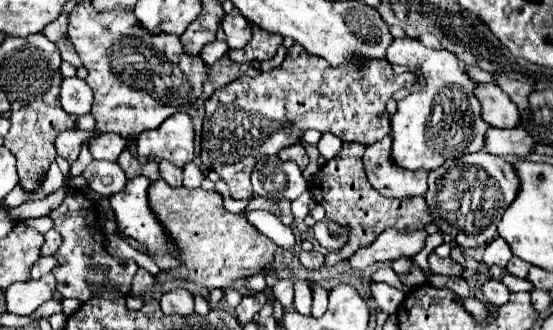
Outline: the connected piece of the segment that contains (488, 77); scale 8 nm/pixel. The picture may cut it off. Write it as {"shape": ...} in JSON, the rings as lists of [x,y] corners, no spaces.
{"shape":[[[467,65],[467,67],[465,67],[465,73],[469,73],[469,75],[471,75],[471,79],[473,79],[475,83],[489,83],[489,81],[493,81],[493,75],[491,75],[491,73],[487,73],[487,71],[483,71],[481,67]]]}

